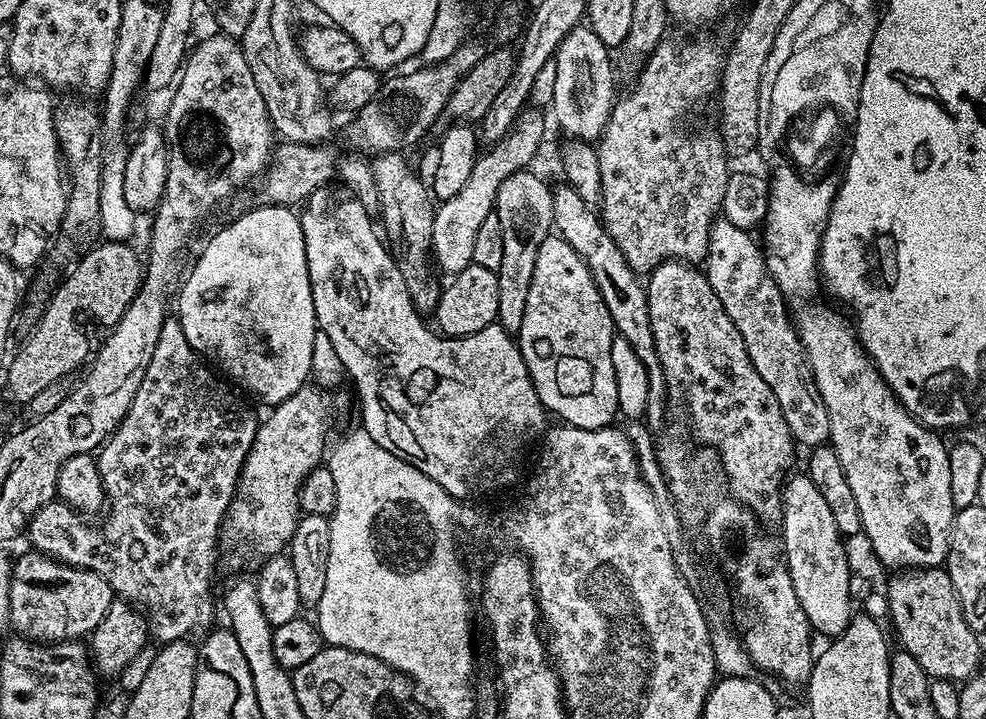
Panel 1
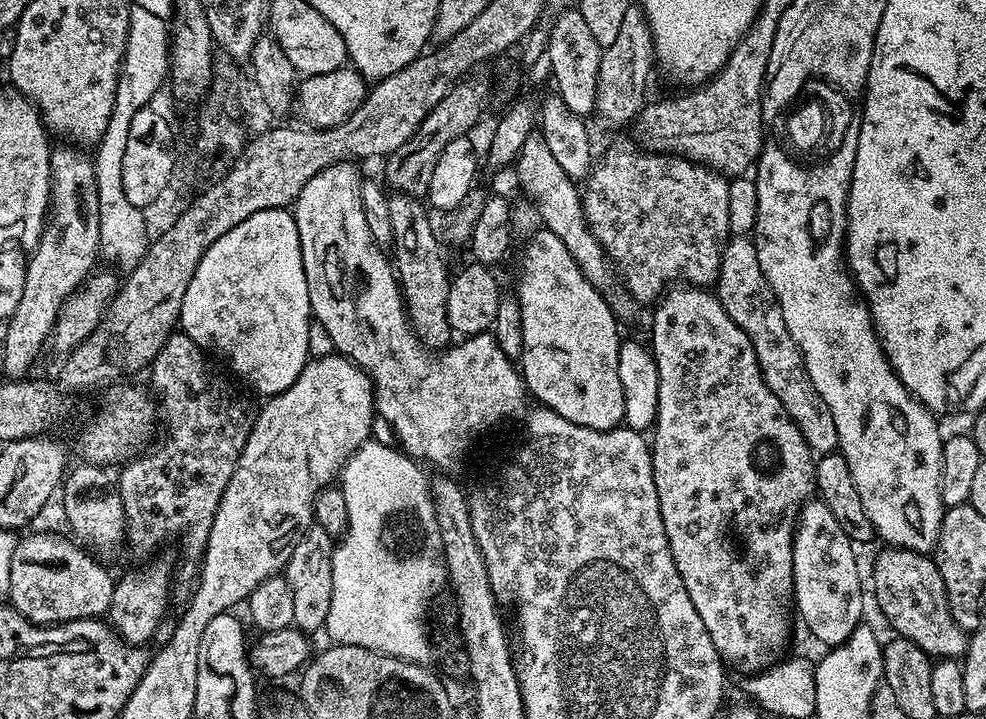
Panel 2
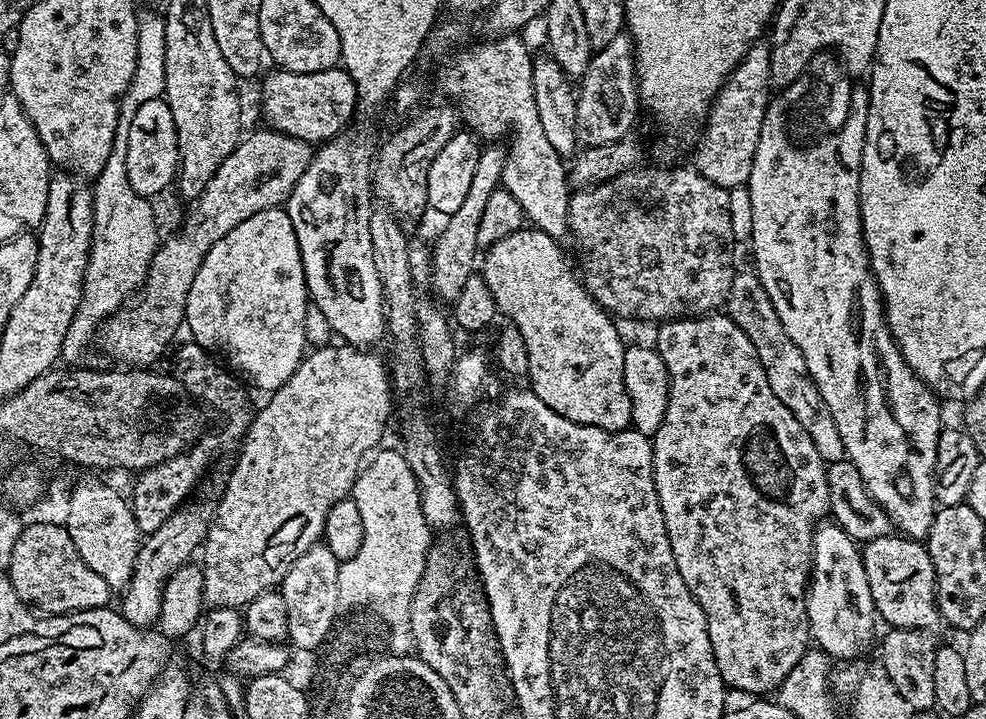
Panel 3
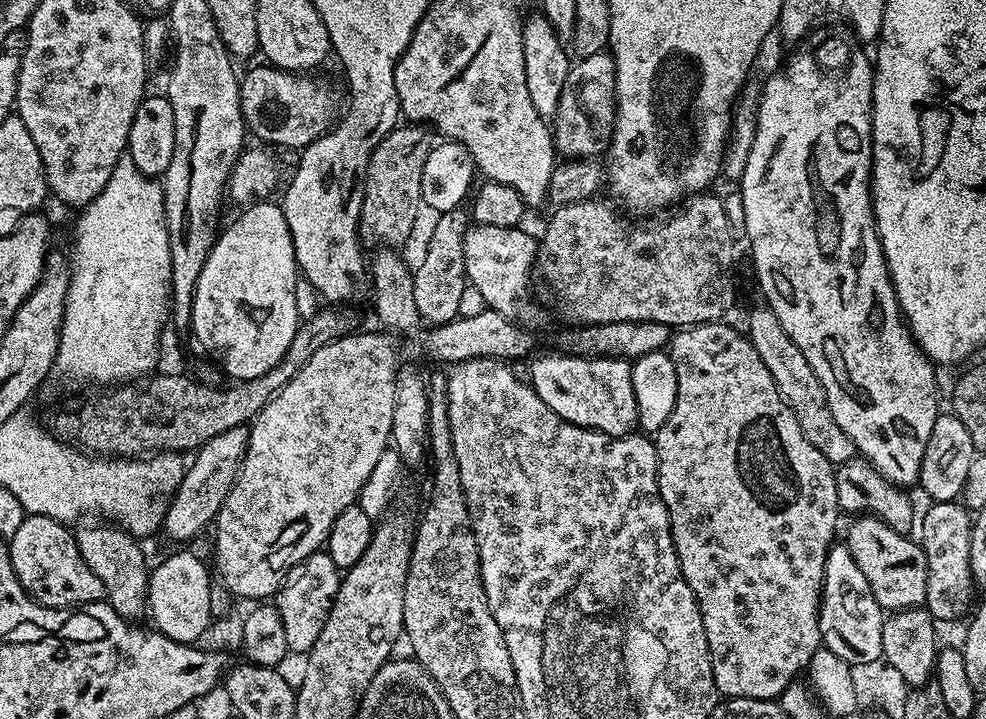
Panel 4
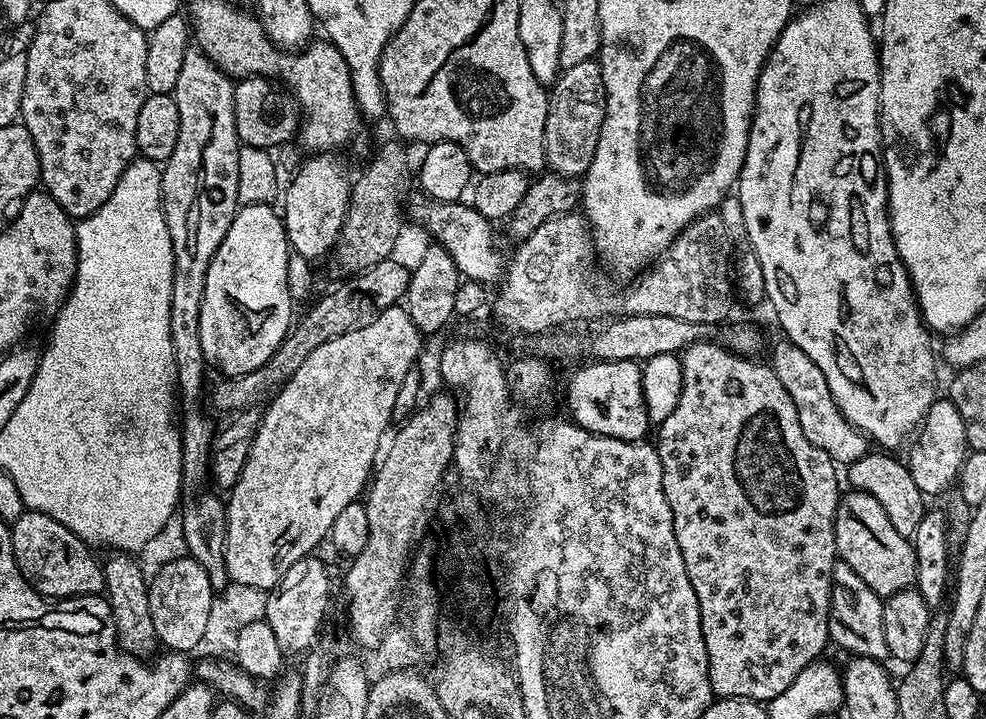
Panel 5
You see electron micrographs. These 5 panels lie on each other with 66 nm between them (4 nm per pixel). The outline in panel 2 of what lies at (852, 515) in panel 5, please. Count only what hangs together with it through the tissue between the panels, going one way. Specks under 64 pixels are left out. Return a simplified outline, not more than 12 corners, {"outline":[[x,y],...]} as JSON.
{"outline":[[891,546],[876,556],[876,604],[926,655],[968,651],[935,559]]}

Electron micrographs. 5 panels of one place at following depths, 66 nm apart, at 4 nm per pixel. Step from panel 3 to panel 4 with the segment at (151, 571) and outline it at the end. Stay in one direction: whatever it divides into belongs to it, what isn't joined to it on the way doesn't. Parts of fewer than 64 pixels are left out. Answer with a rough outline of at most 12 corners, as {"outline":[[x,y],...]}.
{"outline":[[248,424],[195,449],[163,535],[192,540],[215,521],[240,473]]}

